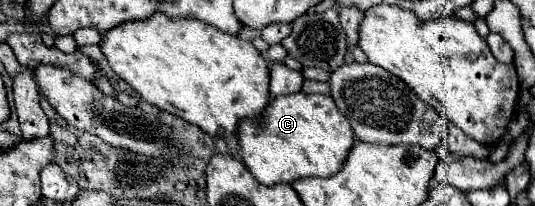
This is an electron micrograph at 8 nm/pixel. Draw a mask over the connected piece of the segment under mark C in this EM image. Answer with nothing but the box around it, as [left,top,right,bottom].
[238,92,356,186]

